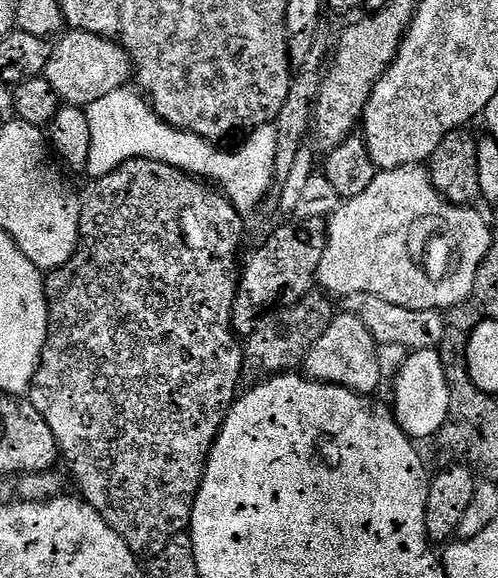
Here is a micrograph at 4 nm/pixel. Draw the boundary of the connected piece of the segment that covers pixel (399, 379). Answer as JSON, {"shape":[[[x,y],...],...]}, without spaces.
{"shape":[[[433,349],[408,353],[403,364],[403,370],[399,372],[393,381],[393,387],[395,387],[394,416],[396,421],[401,424],[403,432],[409,434],[410,439],[413,440],[436,437],[437,433],[445,425],[450,408],[450,390],[447,386],[446,374],[443,373],[440,351]]]}

